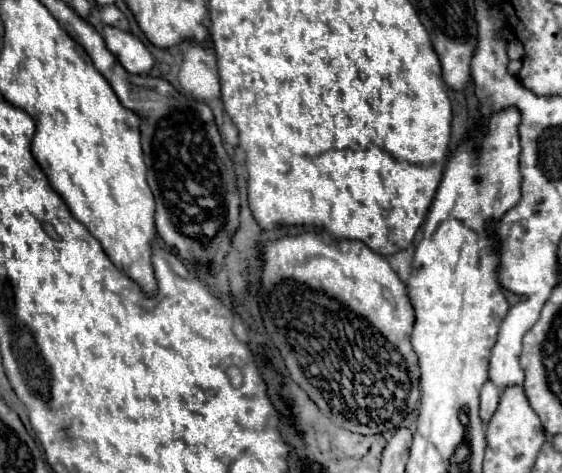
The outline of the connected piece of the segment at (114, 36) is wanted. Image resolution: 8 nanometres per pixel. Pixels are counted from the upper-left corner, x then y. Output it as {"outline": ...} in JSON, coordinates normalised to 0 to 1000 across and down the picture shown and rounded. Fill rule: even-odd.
{"outline":[[[187,55],[183,80],[198,114],[205,114],[205,123],[219,135],[226,152],[262,156],[269,148],[272,118],[244,76],[237,76],[233,68],[212,63],[205,55]]]}

